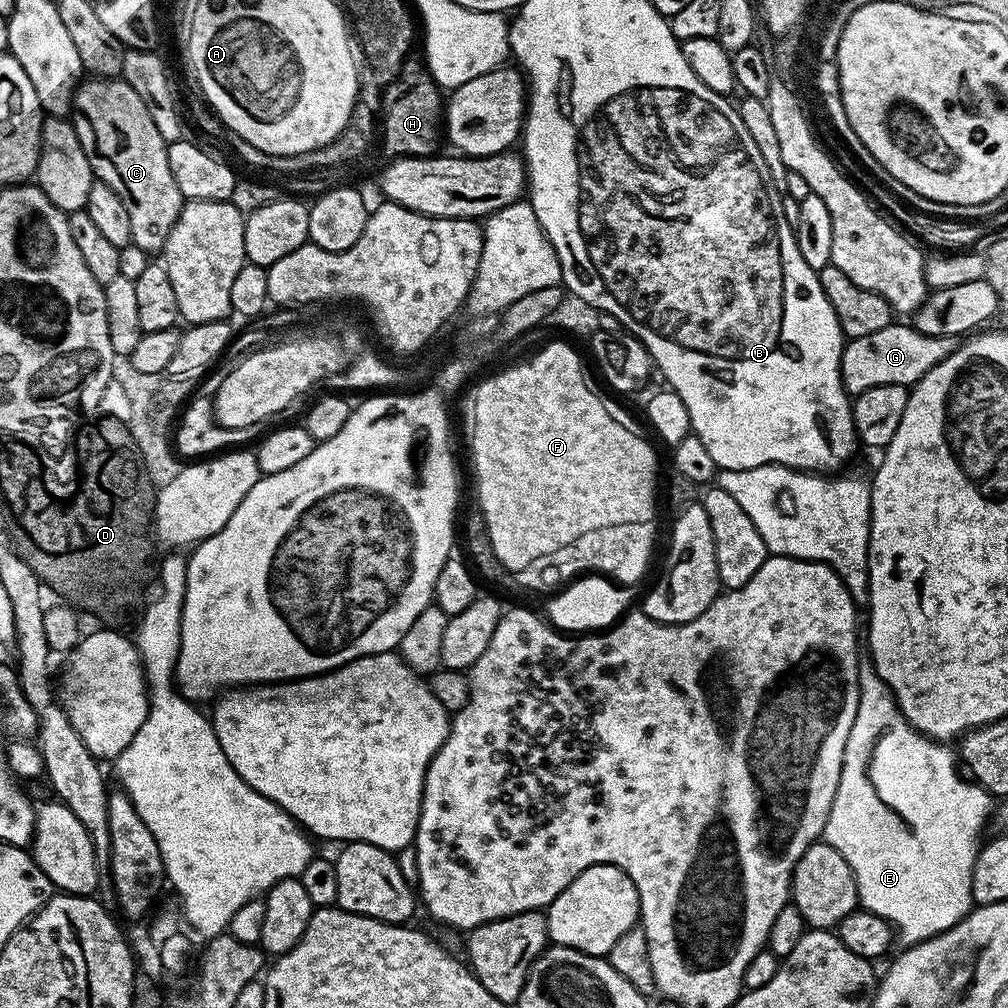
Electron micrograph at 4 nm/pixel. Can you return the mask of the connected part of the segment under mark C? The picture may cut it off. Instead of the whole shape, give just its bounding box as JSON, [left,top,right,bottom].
[70,78,182,254]

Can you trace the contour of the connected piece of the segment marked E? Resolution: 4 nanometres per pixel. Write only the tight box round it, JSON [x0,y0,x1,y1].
[822,666,990,946]

